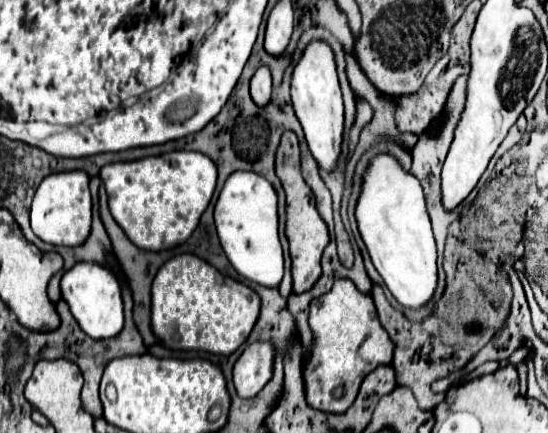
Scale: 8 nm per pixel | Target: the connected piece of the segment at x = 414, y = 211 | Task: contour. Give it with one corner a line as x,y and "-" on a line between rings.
389,153
371,157
363,173
361,195
355,205
355,219
369,257
391,295
403,307
417,309
425,305
437,285
437,249
425,209
423,189
417,177
405,171

